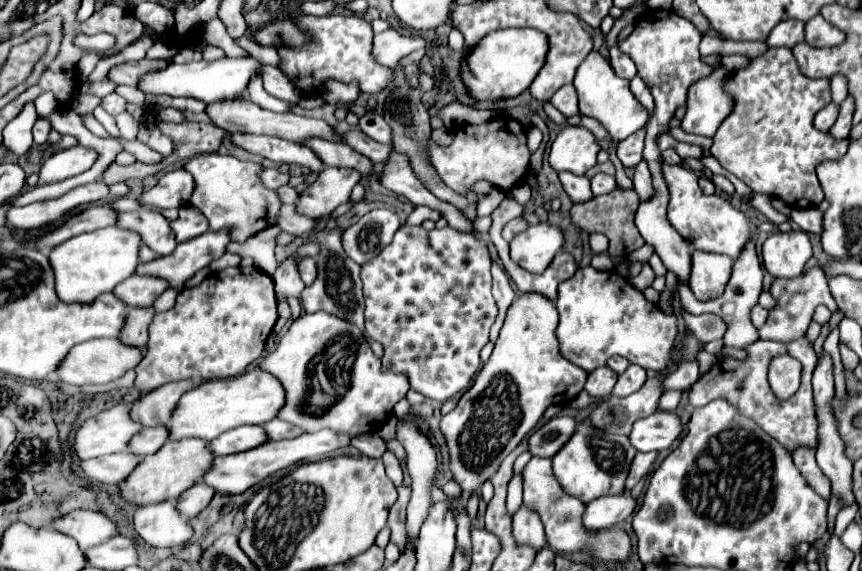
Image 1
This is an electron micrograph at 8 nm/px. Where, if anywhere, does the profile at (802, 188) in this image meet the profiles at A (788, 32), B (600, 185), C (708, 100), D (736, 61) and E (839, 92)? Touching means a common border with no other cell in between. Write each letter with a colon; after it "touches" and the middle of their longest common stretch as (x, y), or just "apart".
A: touches (781, 46)
B: apart
C: touches (731, 103)
D: touches (739, 68)
E: touches (830, 92)

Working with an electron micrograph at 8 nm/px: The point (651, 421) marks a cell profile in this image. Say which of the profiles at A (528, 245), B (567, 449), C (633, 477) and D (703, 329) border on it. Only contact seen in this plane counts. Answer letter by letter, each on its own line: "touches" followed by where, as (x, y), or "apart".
A: apart
B: touches (631, 443)
C: touches (648, 451)
D: apart

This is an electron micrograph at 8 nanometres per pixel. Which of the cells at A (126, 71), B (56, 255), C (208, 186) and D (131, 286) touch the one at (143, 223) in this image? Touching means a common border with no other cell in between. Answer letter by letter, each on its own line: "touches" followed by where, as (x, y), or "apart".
A: apart
B: touches (130, 231)
C: apart
D: apart

